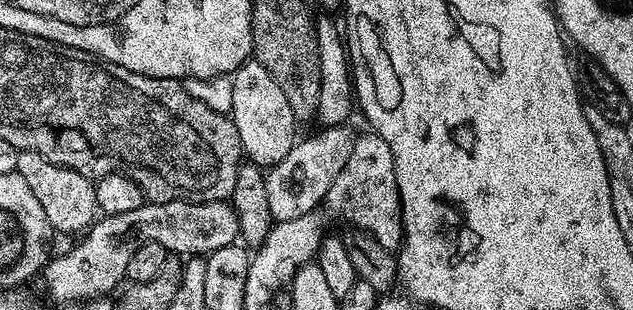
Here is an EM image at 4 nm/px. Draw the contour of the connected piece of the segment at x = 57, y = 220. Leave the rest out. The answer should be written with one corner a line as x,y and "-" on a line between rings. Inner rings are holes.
19,151
16,157
16,171
28,184
28,189
40,201
44,217
48,217
51,228
58,231
78,231
82,233
95,222
99,214
94,183
85,175
76,173
71,167
61,167
59,163
50,163
43,155
35,151

